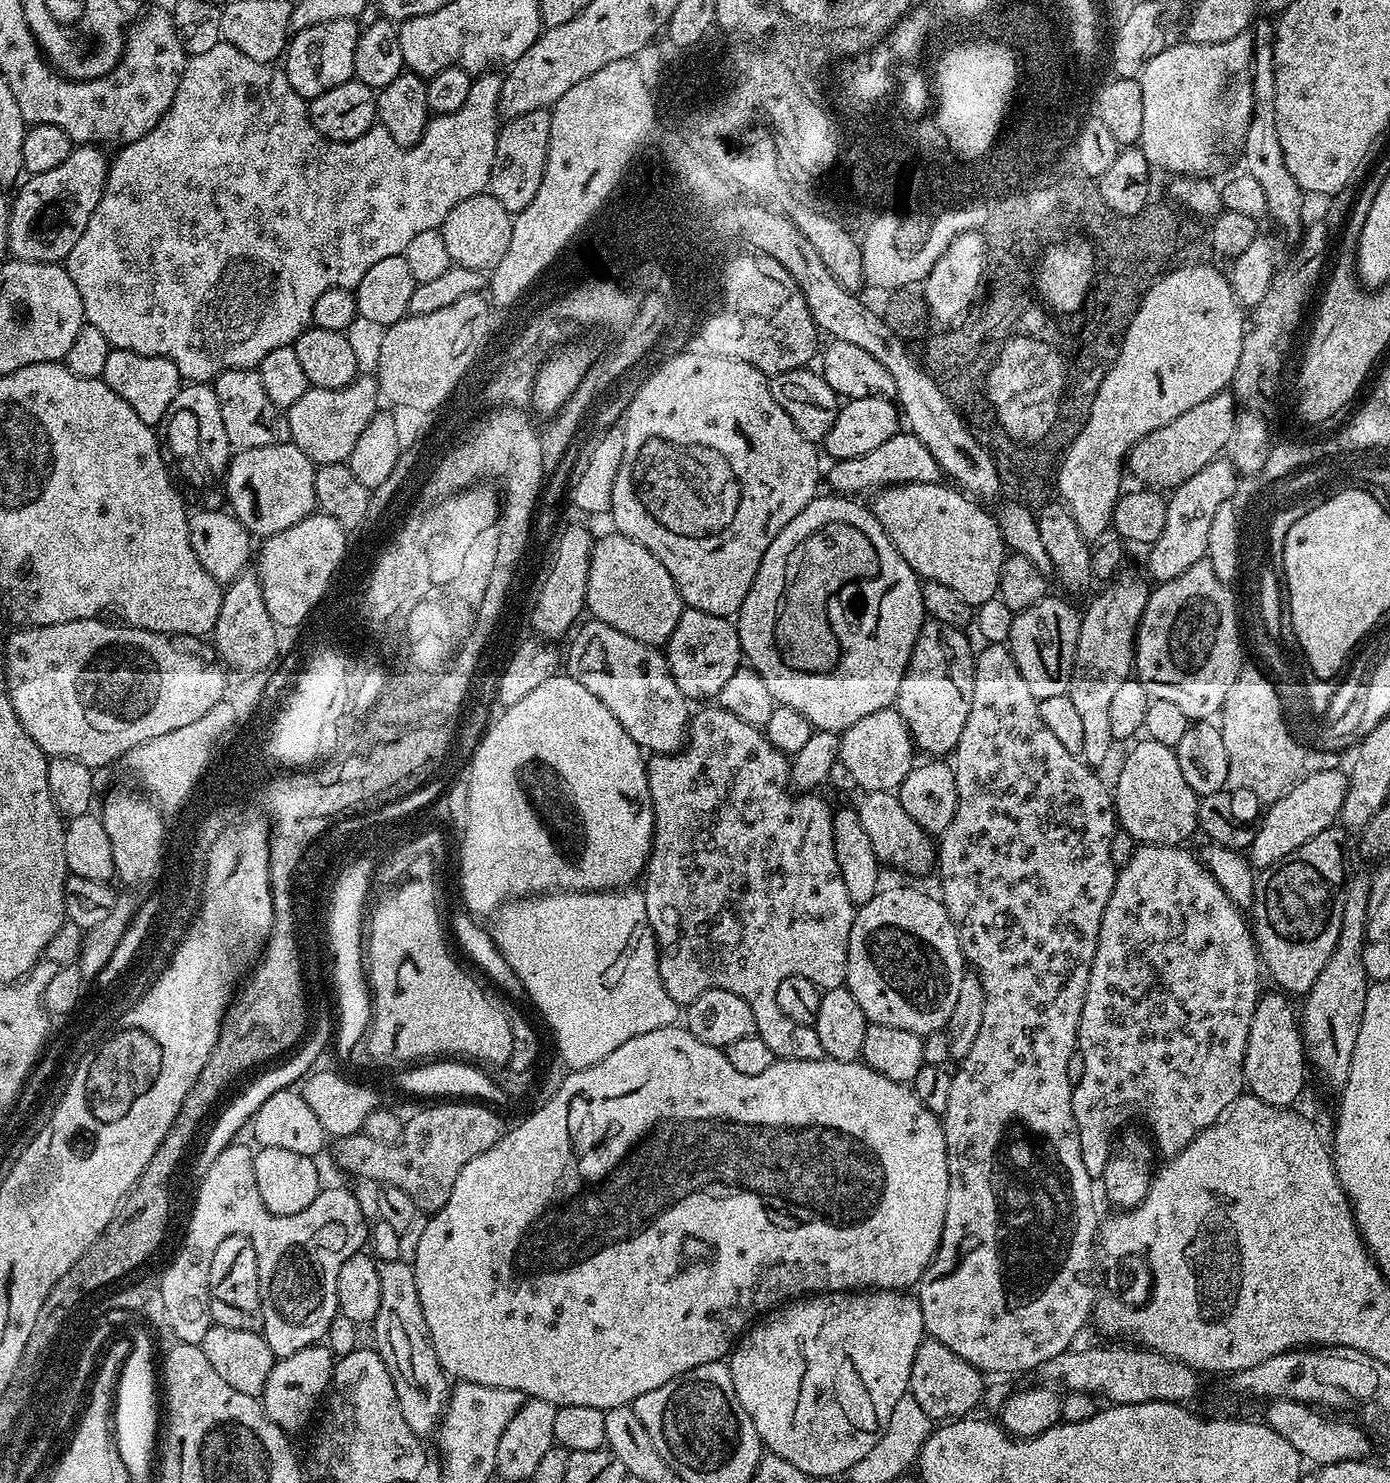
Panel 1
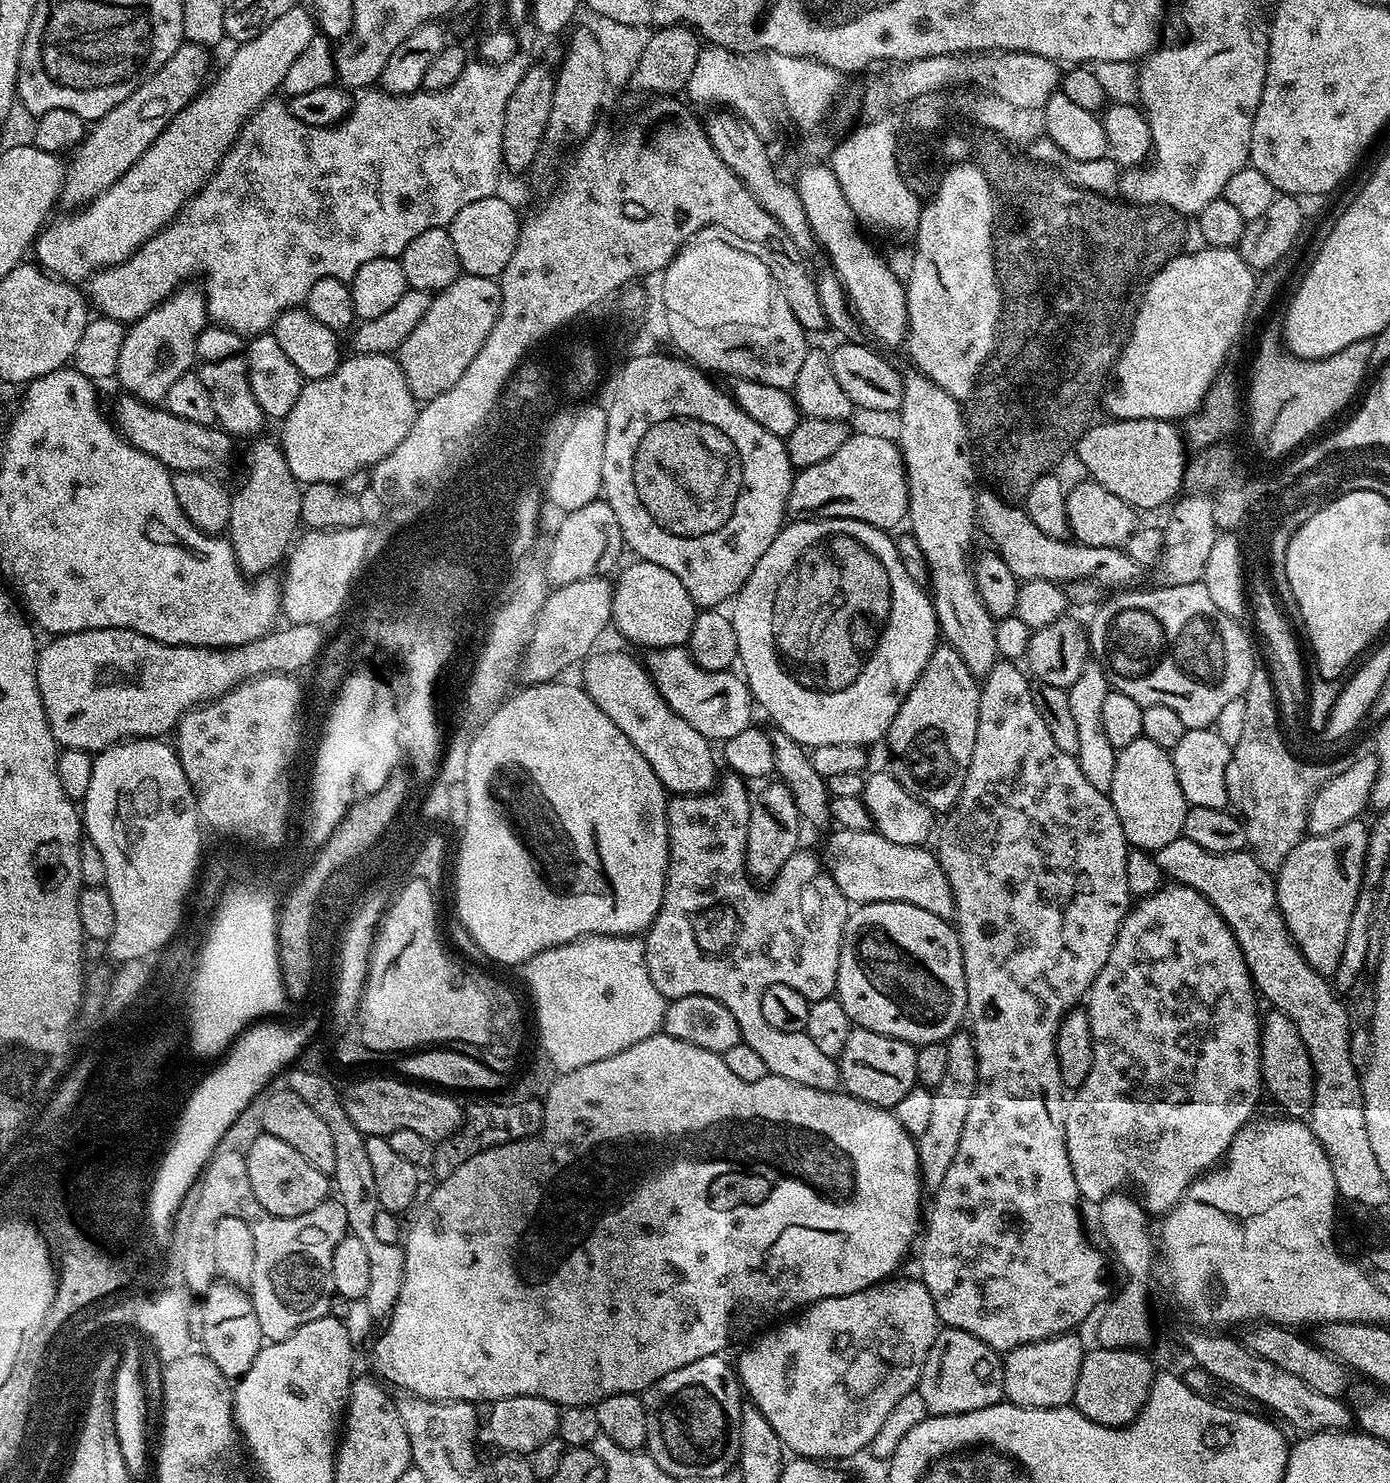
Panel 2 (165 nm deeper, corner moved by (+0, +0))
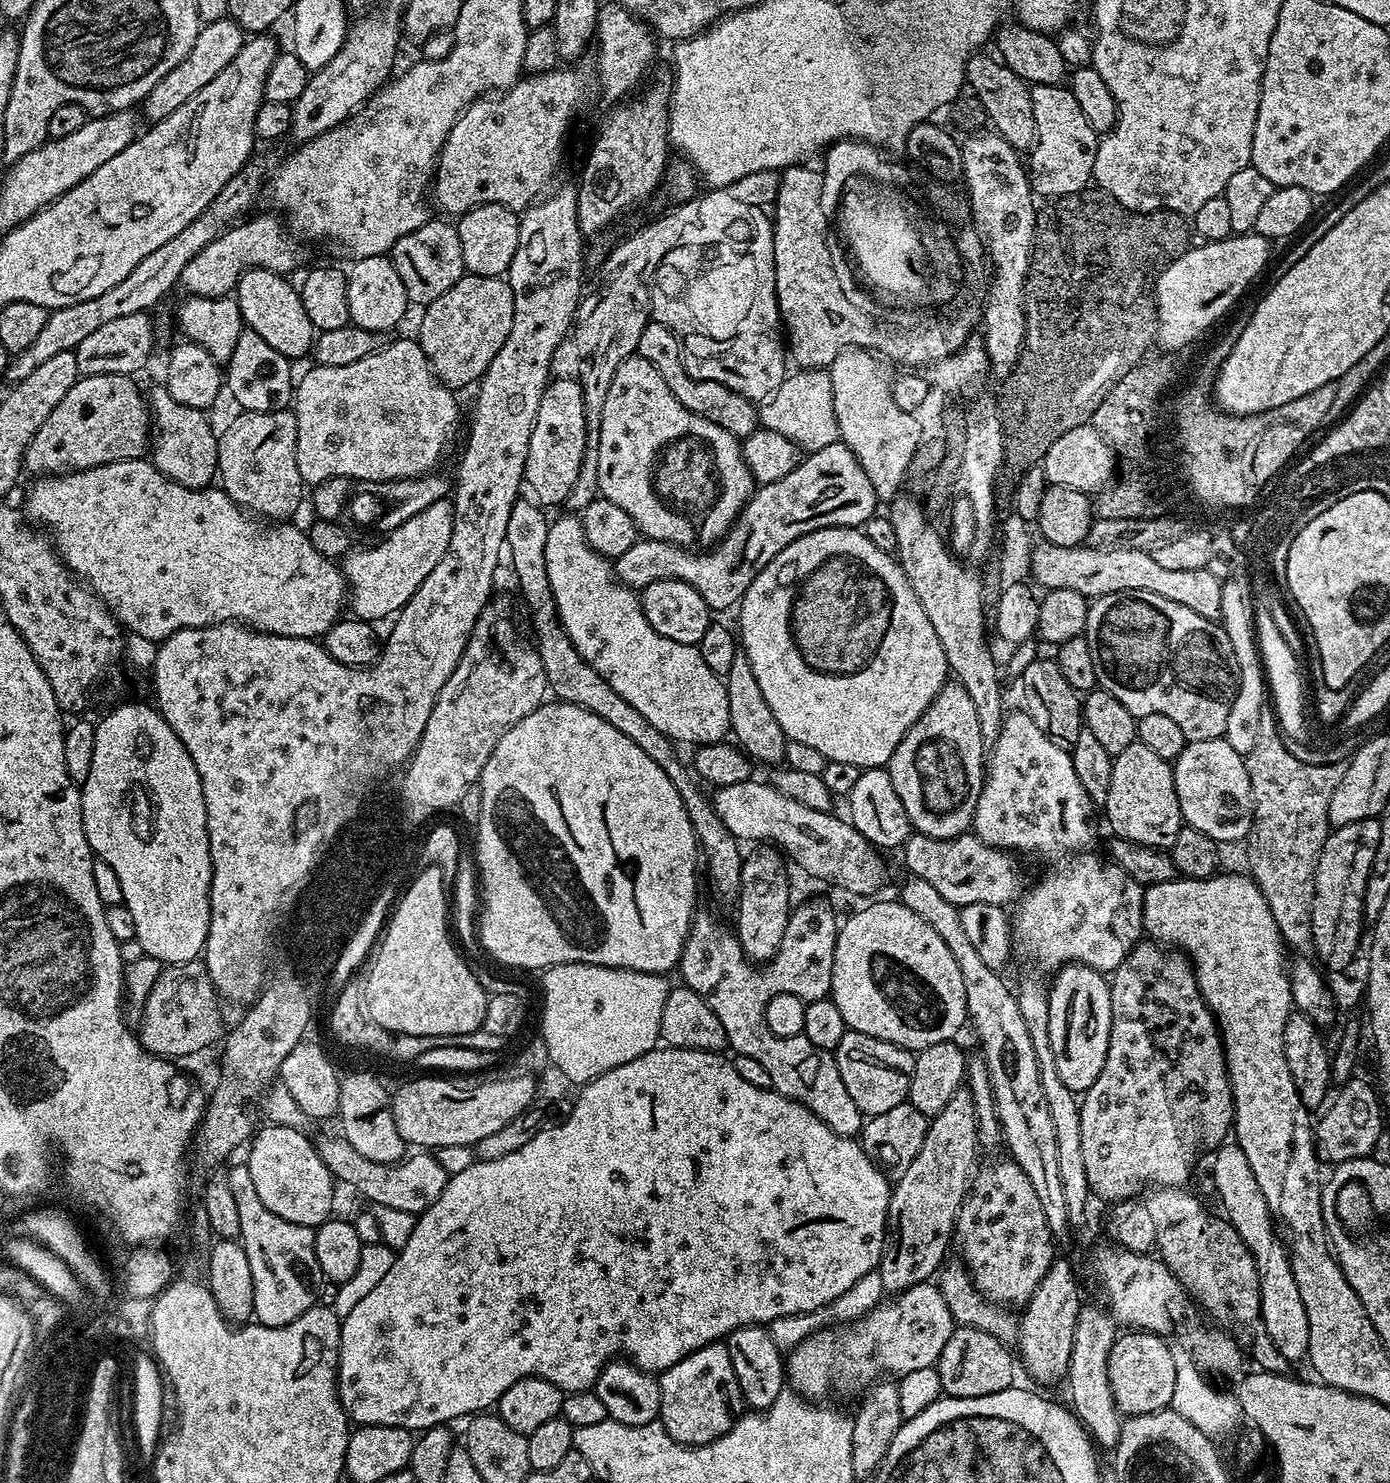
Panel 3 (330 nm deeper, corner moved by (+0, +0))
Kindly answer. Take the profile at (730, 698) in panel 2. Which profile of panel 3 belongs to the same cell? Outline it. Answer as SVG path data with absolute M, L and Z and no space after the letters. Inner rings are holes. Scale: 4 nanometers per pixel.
M563 515L557 520L555 517L548 525L546 574L554 594L556 615L578 654L582 654L584 661L594 666L650 726L662 730L672 741L691 746L721 743L730 732L730 698L726 698L724 680L706 666L697 645L674 642L674 638L658 634L658 630L646 622L637 589L628 587L620 579L613 561L595 552L590 542L586 542L579 515Z

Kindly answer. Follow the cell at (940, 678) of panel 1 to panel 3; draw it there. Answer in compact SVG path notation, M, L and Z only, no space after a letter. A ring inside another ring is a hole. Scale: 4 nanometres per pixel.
M946 682L940 687L928 709L898 742L886 767L906 806L906 818L919 835L949 840L971 829L986 775L986 745L966 686Z

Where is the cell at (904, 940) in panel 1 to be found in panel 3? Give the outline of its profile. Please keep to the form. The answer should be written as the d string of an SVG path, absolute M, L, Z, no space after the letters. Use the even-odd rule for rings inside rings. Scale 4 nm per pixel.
M880 900L877 904L868 904L865 908L860 908L848 921L839 925L836 934L836 945L834 946L834 966L832 967L832 991L830 998L838 1006L838 1011L842 1013L845 1029L870 1034L874 1038L882 1038L886 1042L896 1044L899 1048L909 1050L919 1050L929 1048L938 1042L946 1042L955 1037L955 1032L960 1027L965 1027L968 1020L968 1007L966 1006L966 986L962 986L962 970L958 970L958 962L954 962L954 954L950 954L950 946L942 942L938 930L930 926L926 921L914 914L903 902L896 904L892 900Z

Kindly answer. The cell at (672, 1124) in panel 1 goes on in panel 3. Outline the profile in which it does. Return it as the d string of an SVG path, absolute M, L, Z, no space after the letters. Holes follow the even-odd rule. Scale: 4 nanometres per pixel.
M657 1046L651 1048L646 1054L634 1058L634 1062L626 1062L622 1066L614 1066L614 1070L606 1070L598 1078L591 1080L589 1084L579 1089L580 1097L575 1097L572 1113L560 1121L554 1128L547 1128L545 1132L538 1133L522 1150L514 1150L514 1154L506 1154L506 1158L494 1158L493 1160L476 1160L468 1169L461 1173L454 1173L448 1177L448 1185L438 1194L438 1202L434 1202L416 1217L416 1225L409 1241L404 1248L396 1252L394 1266L390 1266L386 1278L358 1302L350 1314L342 1317L340 1322L340 1353L338 1354L338 1370L336 1371L336 1394L340 1398L340 1405L344 1408L349 1421L359 1426L369 1424L370 1426L398 1426L409 1430L423 1430L425 1428L438 1428L447 1425L448 1420L455 1416L471 1417L473 1414L483 1413L491 1409L518 1382L527 1376L546 1378L546 1382L554 1382L565 1394L570 1392L586 1392L595 1385L600 1372L605 1364L613 1358L624 1357L637 1368L644 1372L659 1374L674 1366L682 1358L686 1358L694 1350L702 1350L708 1344L723 1341L734 1330L745 1328L751 1324L761 1326L771 1325L773 1320L783 1316L793 1316L803 1312L817 1312L820 1308L826 1308L833 1304L858 1278L865 1274L877 1271L880 1266L880 1255L884 1249L884 1234L888 1227L888 1199L892 1197L890 1180L887 1175L873 1162L864 1152L859 1139L850 1136L839 1136L830 1126L826 1126L806 1106L798 1101L786 1098L782 1093L772 1088L759 1088L750 1086L746 1078L738 1074L735 1063L731 1059L723 1060L725 1057L718 1052L703 1052L702 1050L690 1050L689 1048L670 1048Z

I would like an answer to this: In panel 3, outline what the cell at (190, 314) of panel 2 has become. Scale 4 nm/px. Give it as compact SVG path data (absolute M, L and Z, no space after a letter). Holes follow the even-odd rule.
M279 215L241 219L231 225L210 246L204 246L197 257L182 270L180 284L185 293L206 298L218 298L235 293L240 275L252 268L269 268L272 272L292 274L304 260L301 241L286 227ZM277 216L277 217L276 217ZM280 219L280 220L279 220ZM300 243L300 244L299 244Z

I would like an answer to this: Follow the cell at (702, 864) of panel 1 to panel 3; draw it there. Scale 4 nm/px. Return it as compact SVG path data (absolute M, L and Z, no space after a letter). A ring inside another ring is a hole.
M808 900L791 909L786 922L786 934L782 934L782 946L772 955L771 960L763 966L757 966L744 955L740 940L735 931L728 928L712 912L695 913L692 929L688 931L688 937L684 943L684 949L680 955L678 973L682 979L683 987L694 990L718 1014L718 1022L722 1022L722 1030L726 1030L728 1048L736 1056L754 1058L754 1062L760 1063L766 1074L770 1074L770 1082L775 1091L782 1093L786 1098L798 1101L802 1106L809 1108L830 1130L837 1132L839 1136L855 1137L862 1127L862 1117L858 1106L854 1106L845 1084L842 1082L842 1074L838 1074L835 1055L810 1042L803 1034L798 1036L779 1036L770 1030L766 1022L766 1006L770 998L778 994L794 994L804 1001L825 999L832 991L832 967L834 966L834 946L838 931L838 919L832 913L832 908L824 900Z

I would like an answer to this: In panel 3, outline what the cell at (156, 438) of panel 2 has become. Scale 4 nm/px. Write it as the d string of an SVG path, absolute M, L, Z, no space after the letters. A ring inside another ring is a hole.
M94 374L80 376L66 396L47 415L38 432L25 450L23 467L32 474L56 474L79 472L81 468L93 468L99 464L141 459L149 451L150 433L153 431L152 413L145 393L135 384L132 376L122 374Z

